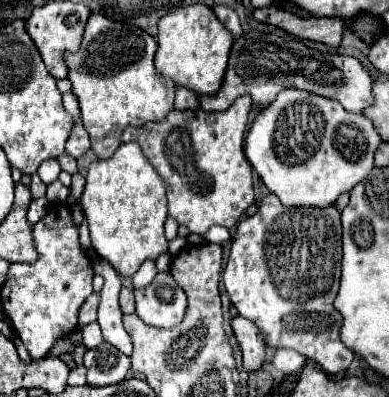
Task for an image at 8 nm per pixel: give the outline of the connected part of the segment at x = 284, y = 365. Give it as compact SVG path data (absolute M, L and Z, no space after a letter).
M281 348L281 350L275 352L273 366L275 366L277 370L281 370L283 374L287 374L287 376L289 376L289 374L299 374L301 368L305 366L305 356L301 356L301 354L295 352L295 350L285 350L285 348Z

